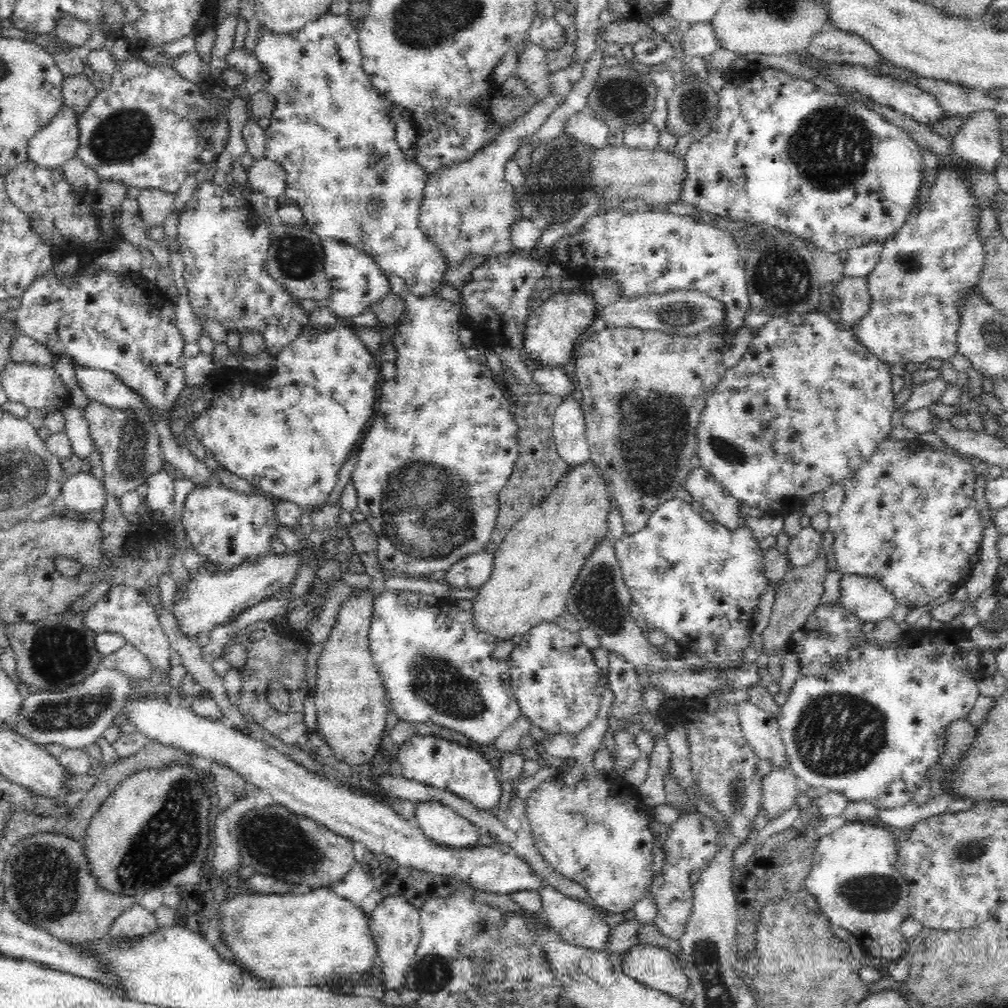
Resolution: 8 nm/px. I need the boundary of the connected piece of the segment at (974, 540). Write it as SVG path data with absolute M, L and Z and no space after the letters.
M888 436L883 437L869 460L864 461L852 476L840 482L844 485L845 496L842 506L839 508L839 524L835 528L833 549L837 564L836 569L842 576L864 575L876 579L879 583L882 583L882 586L887 591L890 591L895 596L897 606L906 605L910 608L926 606L926 604L936 600L946 592L954 593L965 584L968 577L973 574L974 567L980 564L983 557L985 528L984 522L982 522L982 514L978 509L978 502L974 498L976 496L976 478L974 465L970 460L960 458L959 454L955 452L931 450L926 443L920 440L912 442L912 440L907 439L894 440L894 438Z

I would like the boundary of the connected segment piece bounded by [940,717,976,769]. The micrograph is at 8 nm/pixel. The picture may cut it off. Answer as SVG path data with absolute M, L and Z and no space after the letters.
M966 717L947 726L944 730L944 746L940 756L940 763L944 769L950 768L962 757L967 745L974 740L975 731L976 727Z

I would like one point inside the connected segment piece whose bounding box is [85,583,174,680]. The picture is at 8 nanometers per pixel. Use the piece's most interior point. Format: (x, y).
(124, 609)

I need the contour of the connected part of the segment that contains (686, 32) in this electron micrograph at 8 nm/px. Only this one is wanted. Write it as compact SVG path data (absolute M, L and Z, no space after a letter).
M710 21L687 26L682 32L681 52L685 62L694 57L712 56L719 50L718 41L710 28Z

